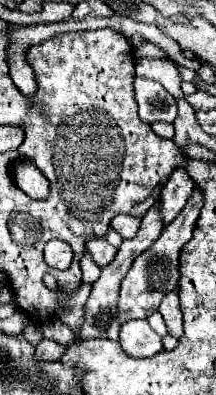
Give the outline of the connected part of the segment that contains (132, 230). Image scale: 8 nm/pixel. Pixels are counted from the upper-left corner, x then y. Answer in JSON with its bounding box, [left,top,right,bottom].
[111,214,141,240]

